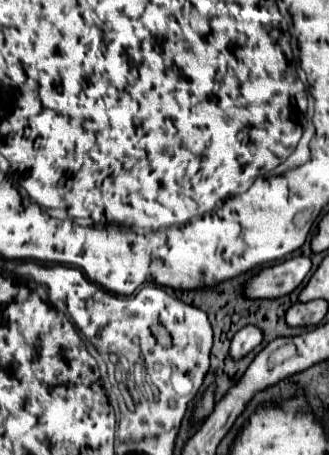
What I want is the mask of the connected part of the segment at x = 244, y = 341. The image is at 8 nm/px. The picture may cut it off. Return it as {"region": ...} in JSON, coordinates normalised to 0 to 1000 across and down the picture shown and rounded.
{"region":[[[745,716],[733,721],[708,747],[702,747],[702,782],[720,791],[720,787],[739,787],[745,778],[757,778],[775,760],[787,760],[799,747],[799,725],[781,721],[781,716]]]}

